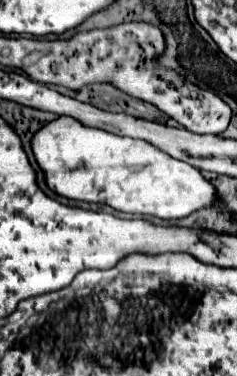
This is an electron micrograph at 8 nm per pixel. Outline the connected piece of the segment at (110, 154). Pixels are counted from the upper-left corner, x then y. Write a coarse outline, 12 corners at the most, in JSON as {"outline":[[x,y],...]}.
{"outline":[[58,117],[32,137],[52,191],[132,215],[210,205],[202,173]]}

